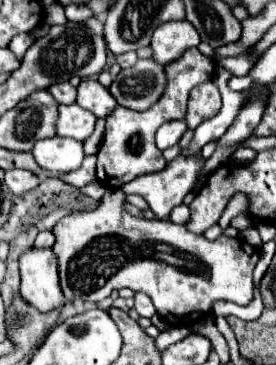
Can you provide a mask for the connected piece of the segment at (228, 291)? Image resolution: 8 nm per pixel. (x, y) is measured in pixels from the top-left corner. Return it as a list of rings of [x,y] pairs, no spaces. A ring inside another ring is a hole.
[[[107,188],[101,204],[91,212],[73,212],[61,218],[53,226],[53,252],[59,262],[59,278],[61,290],[67,300],[89,300],[99,302],[107,298],[113,290],[131,288],[135,292],[147,294],[157,314],[169,326],[191,326],[203,314],[211,312],[213,302],[227,300],[239,306],[247,306],[255,296],[253,284],[253,268],[259,260],[259,250],[255,246],[243,244],[241,238],[229,238],[221,234],[217,240],[207,240],[205,236],[191,234],[187,228],[177,228],[173,222],[143,222],[143,218],[133,216],[125,210],[125,194],[117,188]]]

